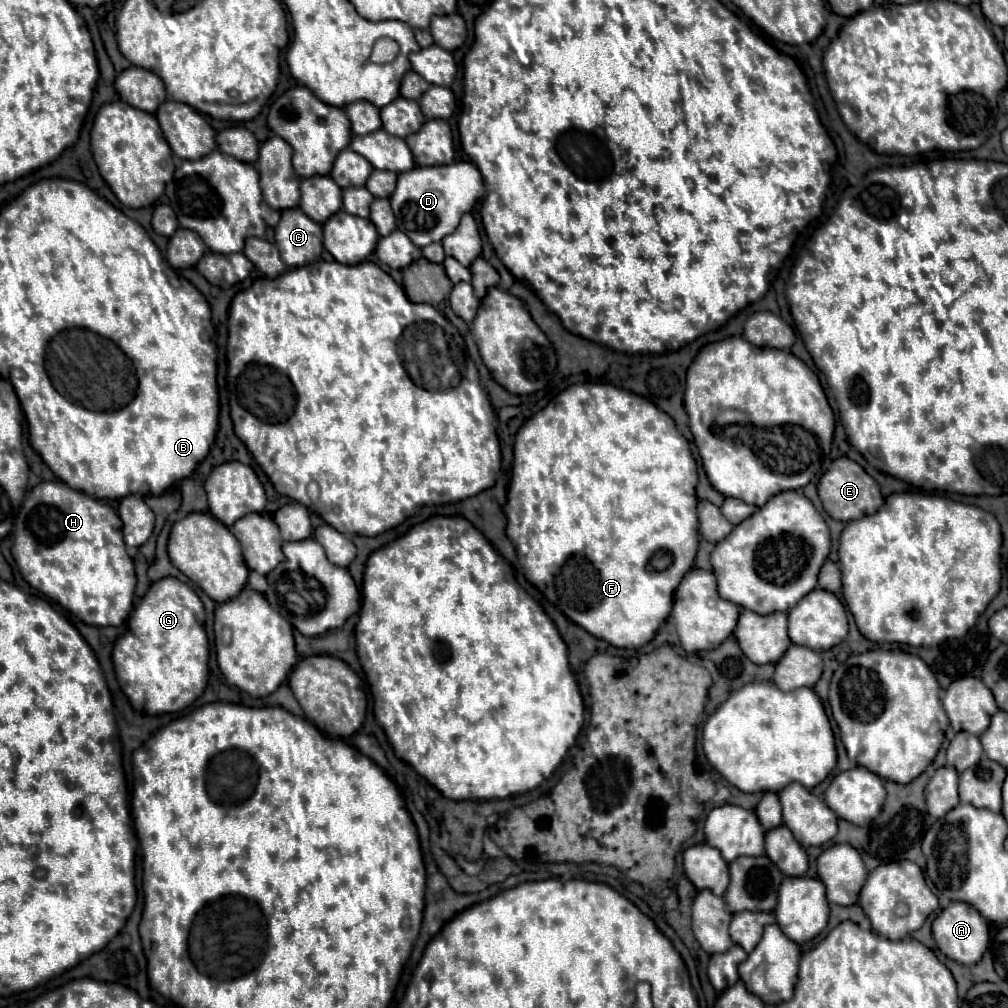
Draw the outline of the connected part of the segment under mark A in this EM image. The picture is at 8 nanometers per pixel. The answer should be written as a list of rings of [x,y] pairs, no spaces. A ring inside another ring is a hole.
[[[951,902],[933,920],[933,938],[939,946],[939,950],[947,958],[951,958],[955,962],[961,962],[965,966],[971,966],[971,964],[981,960],[981,956],[987,948],[987,942],[989,942],[987,920],[981,914],[977,914],[977,910],[973,910],[973,906],[969,906],[967,902]]]

